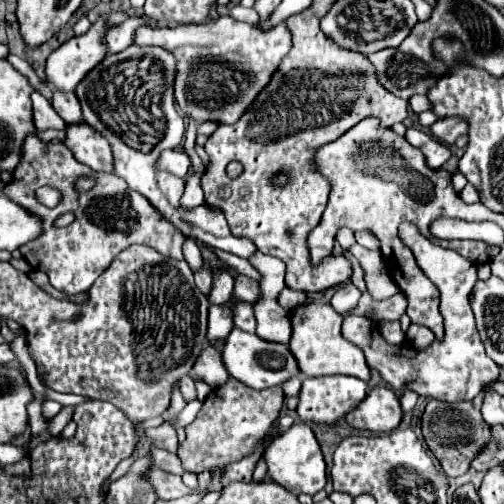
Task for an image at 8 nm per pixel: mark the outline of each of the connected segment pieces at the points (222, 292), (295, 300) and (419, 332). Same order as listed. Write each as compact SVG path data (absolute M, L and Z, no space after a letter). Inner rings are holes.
M224 269L216 271L216 279L212 279L212 291L208 295L212 305L222 305L232 297L232 287L234 287L234 277Z
M284 289L284 291L280 293L280 305L282 305L286 311L290 311L292 307L304 305L304 303L306 303L306 299L308 299L308 295L306 295L306 293L302 293L302 291Z
M410 325L406 337L408 337L408 341L412 341L412 345L416 349L430 347L432 341L434 341L434 333L428 331L428 327L422 327L422 325Z

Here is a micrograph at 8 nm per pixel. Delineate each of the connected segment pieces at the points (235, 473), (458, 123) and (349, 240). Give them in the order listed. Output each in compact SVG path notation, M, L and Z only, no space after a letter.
M264 443L258 445L256 451L252 455L248 455L248 457L244 457L242 461L226 465L224 467L224 475L222 475L222 483L228 485L230 481L252 481L254 467L256 467L256 461L262 455L262 451L264 451Z
M452 117L452 119L438 119L432 127L430 127L430 133L438 139L438 141L444 141L446 145L454 145L454 141L468 133L468 125L464 119L458 119L458 117Z
M346 227L338 230L336 239L341 245L344 252L347 252L349 247L356 243L353 232Z

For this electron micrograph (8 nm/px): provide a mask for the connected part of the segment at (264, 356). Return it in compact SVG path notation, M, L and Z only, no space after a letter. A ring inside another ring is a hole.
M232 329L232 333L226 337L222 357L224 357L224 365L228 373L252 389L282 385L290 377L300 375L300 369L296 367L296 359L292 359L292 351L288 351L288 345L270 343L260 339L258 335L250 335L240 329Z

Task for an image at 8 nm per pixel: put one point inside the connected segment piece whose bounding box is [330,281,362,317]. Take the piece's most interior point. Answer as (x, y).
(346, 298)

